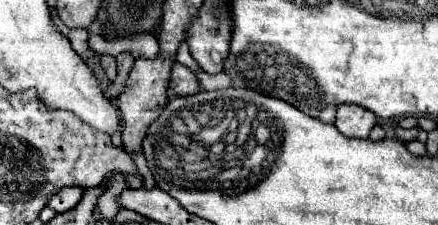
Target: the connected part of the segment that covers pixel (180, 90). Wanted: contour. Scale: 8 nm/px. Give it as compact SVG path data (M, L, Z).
M175 62L173 72L171 72L171 90L177 96L189 96L189 94L199 92L201 86L199 86L199 80L195 78L195 74L189 68Z

